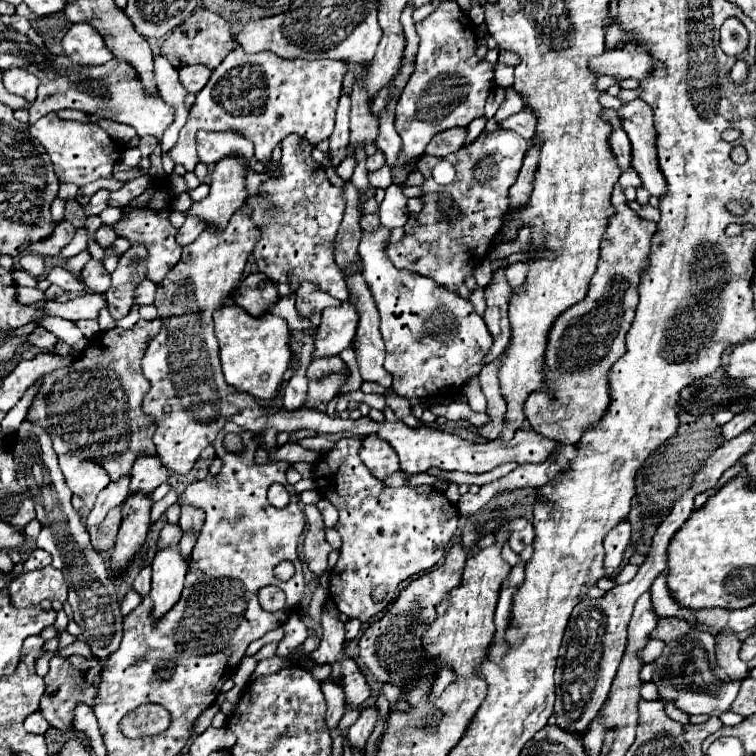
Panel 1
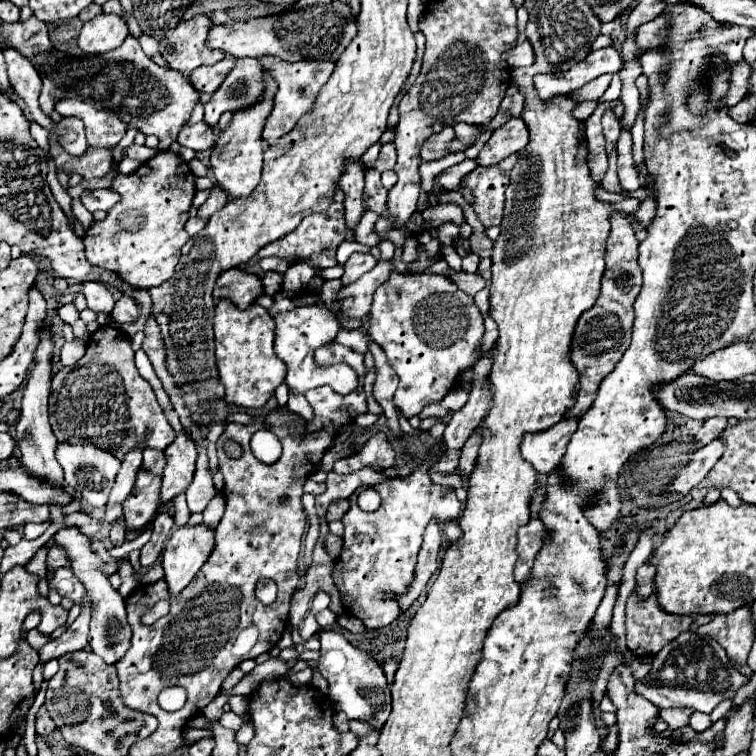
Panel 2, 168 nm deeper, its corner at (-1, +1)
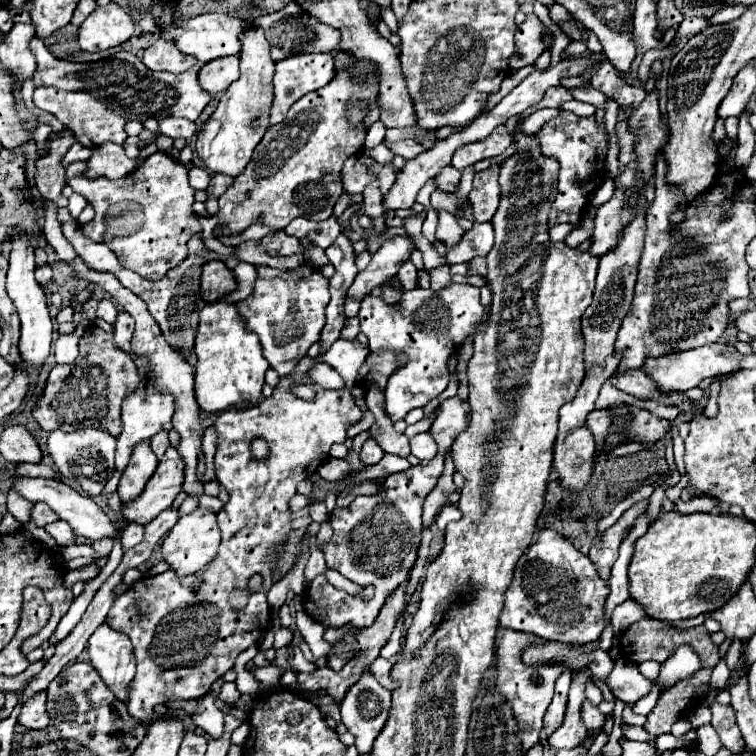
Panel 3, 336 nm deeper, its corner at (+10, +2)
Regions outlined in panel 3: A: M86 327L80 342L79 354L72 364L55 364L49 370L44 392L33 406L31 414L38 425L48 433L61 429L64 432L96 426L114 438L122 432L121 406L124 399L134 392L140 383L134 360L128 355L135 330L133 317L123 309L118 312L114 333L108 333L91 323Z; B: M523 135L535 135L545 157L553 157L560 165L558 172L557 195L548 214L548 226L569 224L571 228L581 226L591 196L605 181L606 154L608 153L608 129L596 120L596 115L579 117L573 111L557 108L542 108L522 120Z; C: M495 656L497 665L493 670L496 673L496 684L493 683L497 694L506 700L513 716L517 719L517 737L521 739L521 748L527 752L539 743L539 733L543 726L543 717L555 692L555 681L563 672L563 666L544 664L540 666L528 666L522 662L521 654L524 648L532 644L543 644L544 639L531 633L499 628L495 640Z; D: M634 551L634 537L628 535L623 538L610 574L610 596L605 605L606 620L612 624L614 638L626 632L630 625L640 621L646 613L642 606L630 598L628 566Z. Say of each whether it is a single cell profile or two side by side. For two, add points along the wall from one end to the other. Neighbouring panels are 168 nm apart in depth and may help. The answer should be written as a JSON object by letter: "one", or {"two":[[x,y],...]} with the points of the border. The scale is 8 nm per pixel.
{"A":{"two":[[113,333],[112,342],[118,348],[128,353]]},"B":{"two":[[560,110],[547,121],[535,134]]},"C":"one","D":{"two":[[629,598],[620,602],[613,609],[608,620]]}}

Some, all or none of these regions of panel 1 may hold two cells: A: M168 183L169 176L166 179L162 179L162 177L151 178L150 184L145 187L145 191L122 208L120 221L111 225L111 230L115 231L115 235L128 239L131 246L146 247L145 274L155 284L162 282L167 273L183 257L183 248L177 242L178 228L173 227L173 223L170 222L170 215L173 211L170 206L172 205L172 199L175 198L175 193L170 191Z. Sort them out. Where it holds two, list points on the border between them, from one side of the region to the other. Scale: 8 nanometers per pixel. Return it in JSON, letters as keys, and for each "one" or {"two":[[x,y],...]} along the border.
{"A":"one"}

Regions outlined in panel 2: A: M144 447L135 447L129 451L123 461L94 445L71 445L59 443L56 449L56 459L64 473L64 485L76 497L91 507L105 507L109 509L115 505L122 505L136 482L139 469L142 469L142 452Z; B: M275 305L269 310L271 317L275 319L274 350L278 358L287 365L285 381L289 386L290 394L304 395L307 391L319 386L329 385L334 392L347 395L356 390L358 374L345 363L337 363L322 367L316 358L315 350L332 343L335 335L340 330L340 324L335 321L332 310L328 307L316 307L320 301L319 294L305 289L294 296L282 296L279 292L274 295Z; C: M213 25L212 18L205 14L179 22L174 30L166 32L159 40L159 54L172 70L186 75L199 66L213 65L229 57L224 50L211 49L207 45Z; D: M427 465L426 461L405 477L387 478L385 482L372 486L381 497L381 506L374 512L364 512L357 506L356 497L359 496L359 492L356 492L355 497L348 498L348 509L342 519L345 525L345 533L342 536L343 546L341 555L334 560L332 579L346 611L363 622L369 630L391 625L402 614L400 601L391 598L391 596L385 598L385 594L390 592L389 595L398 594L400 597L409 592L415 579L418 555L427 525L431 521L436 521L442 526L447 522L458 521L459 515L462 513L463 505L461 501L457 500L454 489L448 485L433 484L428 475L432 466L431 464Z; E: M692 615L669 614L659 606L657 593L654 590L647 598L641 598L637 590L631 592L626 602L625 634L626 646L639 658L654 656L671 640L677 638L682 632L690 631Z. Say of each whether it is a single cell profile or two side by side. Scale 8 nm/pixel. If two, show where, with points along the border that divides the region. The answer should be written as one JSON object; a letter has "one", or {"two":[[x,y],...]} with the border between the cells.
{"A":{"two":[[122,461],[114,482],[110,487],[105,506]]},"B":"one","C":"one","D":"one","E":"one"}

